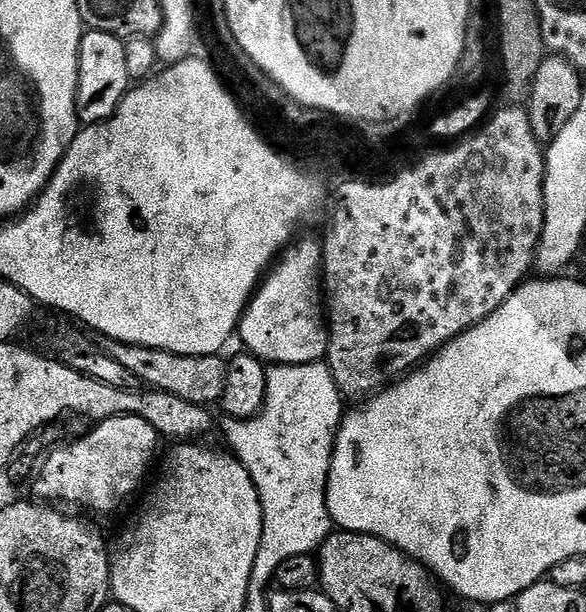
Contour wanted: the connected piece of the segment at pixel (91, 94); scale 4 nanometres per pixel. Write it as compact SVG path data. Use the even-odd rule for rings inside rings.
M98 29L82 32L79 47L79 87L77 88L78 122L82 126L87 126L109 120L130 88L125 41Z

